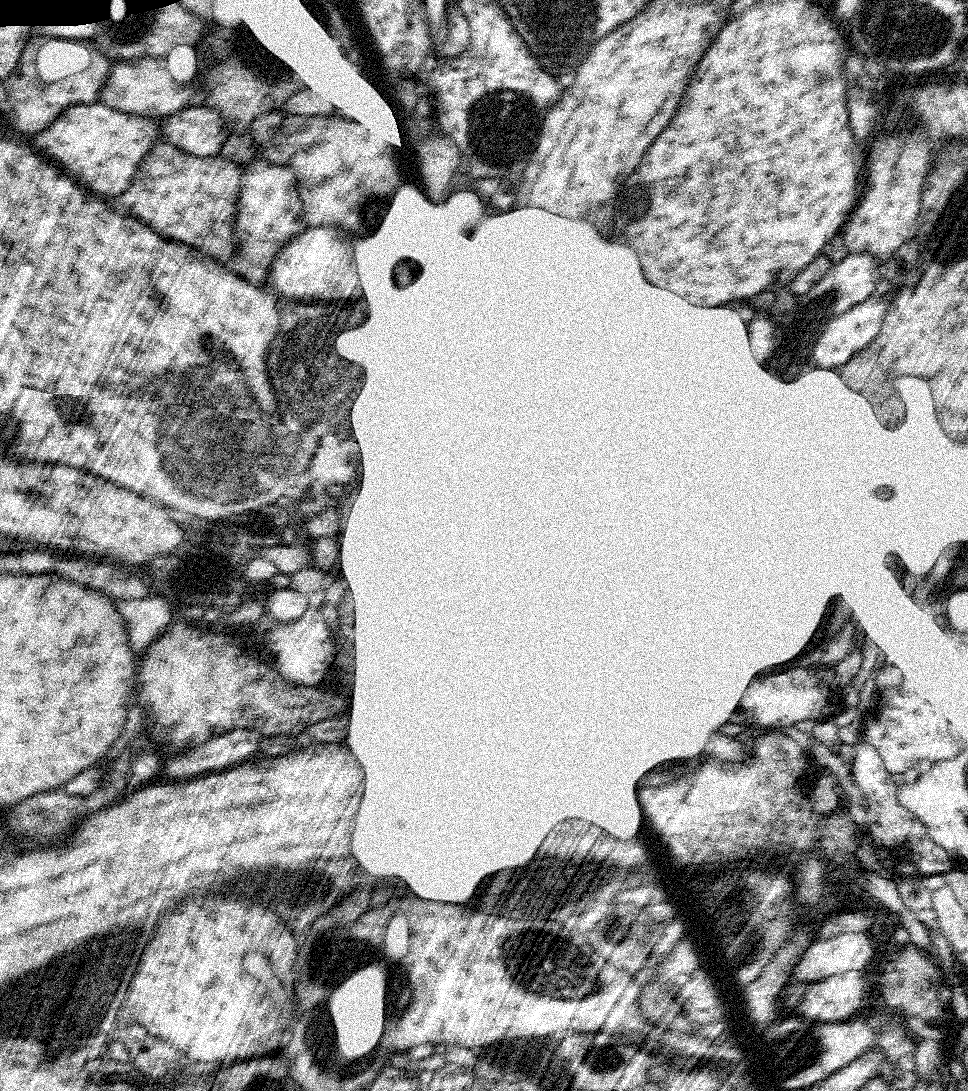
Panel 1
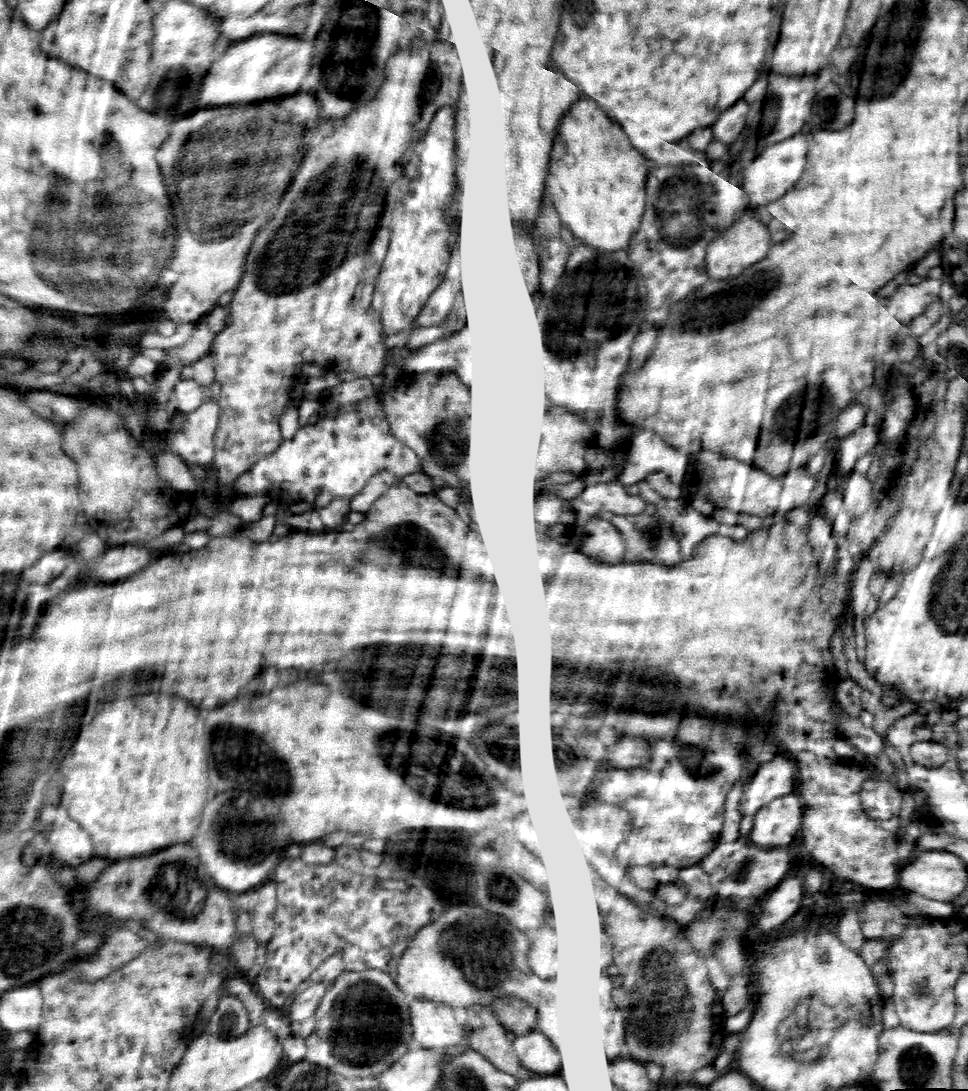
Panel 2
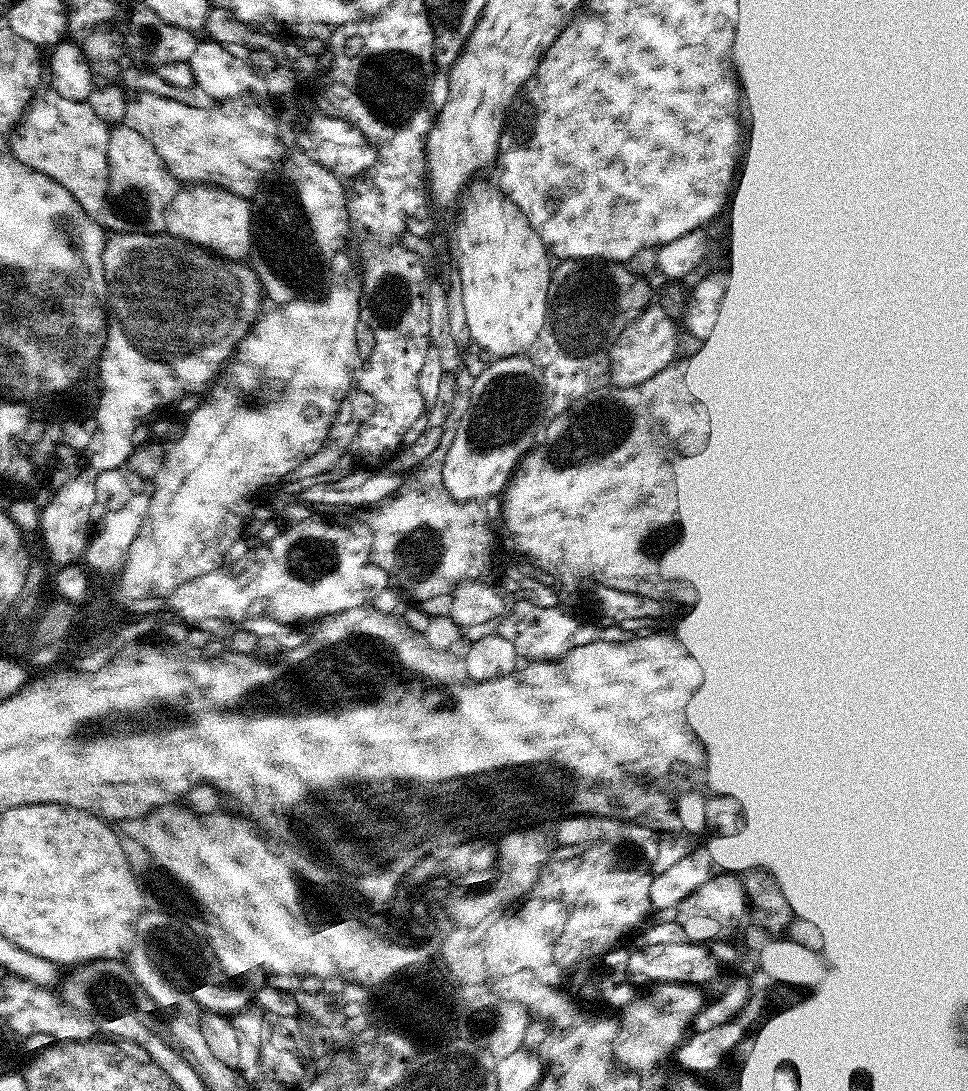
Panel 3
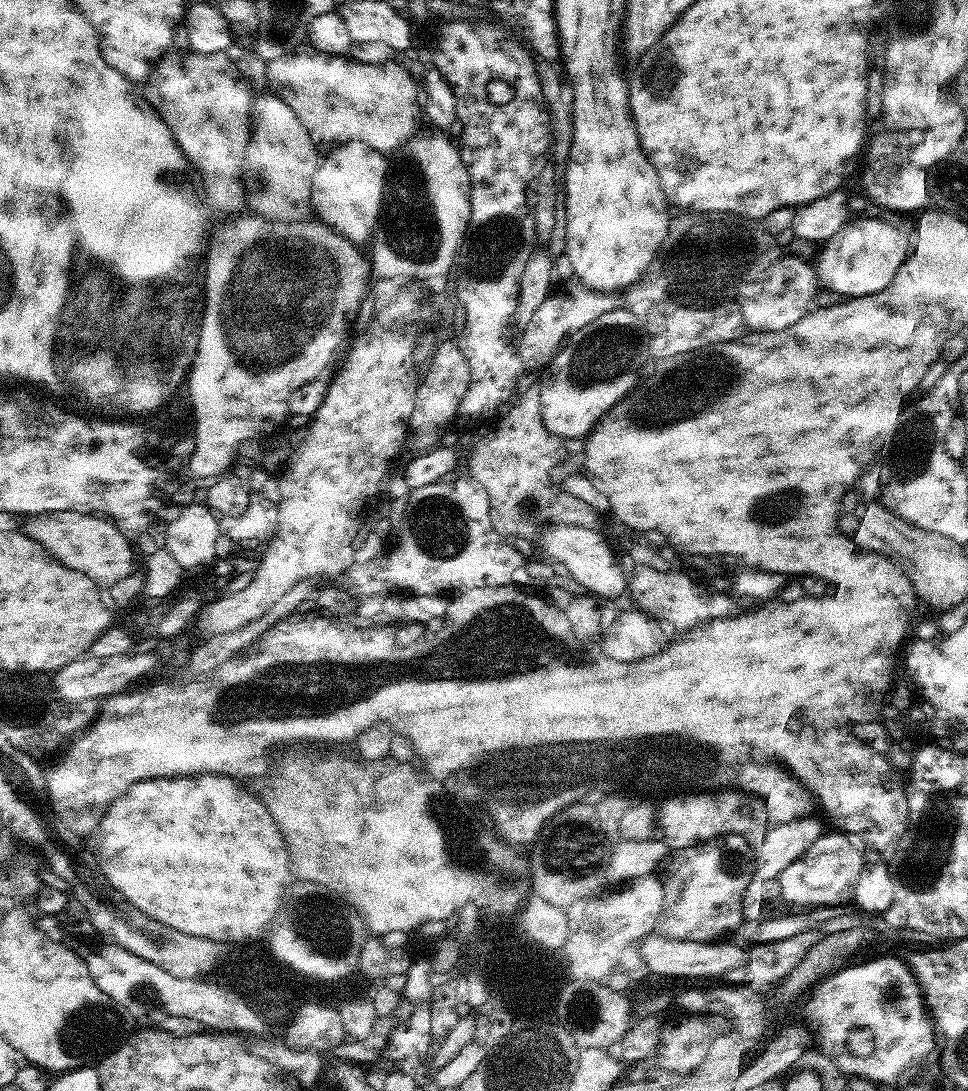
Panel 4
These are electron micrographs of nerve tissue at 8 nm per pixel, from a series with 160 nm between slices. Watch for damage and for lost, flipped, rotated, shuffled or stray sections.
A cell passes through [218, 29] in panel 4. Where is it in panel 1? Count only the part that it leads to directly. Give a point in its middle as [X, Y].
[195, 129]

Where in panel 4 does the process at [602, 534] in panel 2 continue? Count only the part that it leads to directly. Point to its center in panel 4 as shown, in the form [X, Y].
[634, 637]

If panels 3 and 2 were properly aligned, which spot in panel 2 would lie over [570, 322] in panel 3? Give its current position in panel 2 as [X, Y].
[664, 211]

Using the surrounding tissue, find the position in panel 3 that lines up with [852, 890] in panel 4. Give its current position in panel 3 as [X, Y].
[733, 930]

